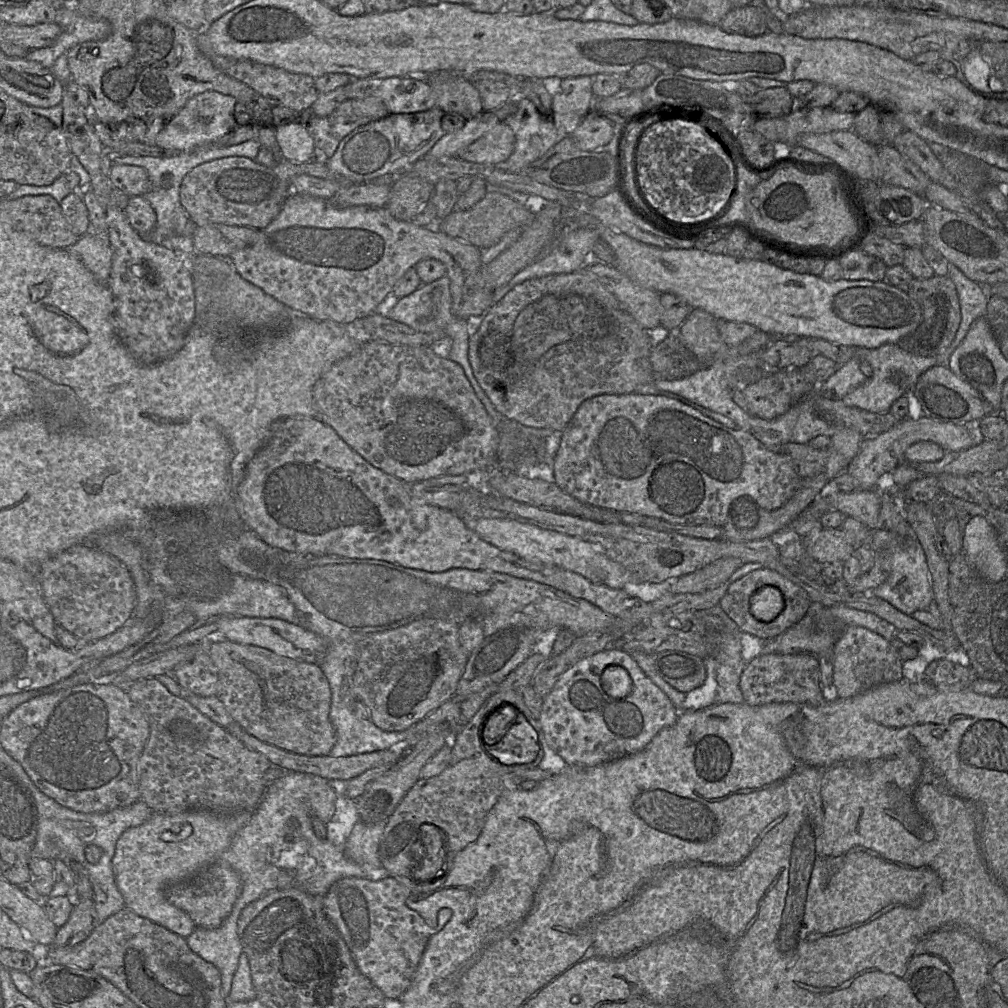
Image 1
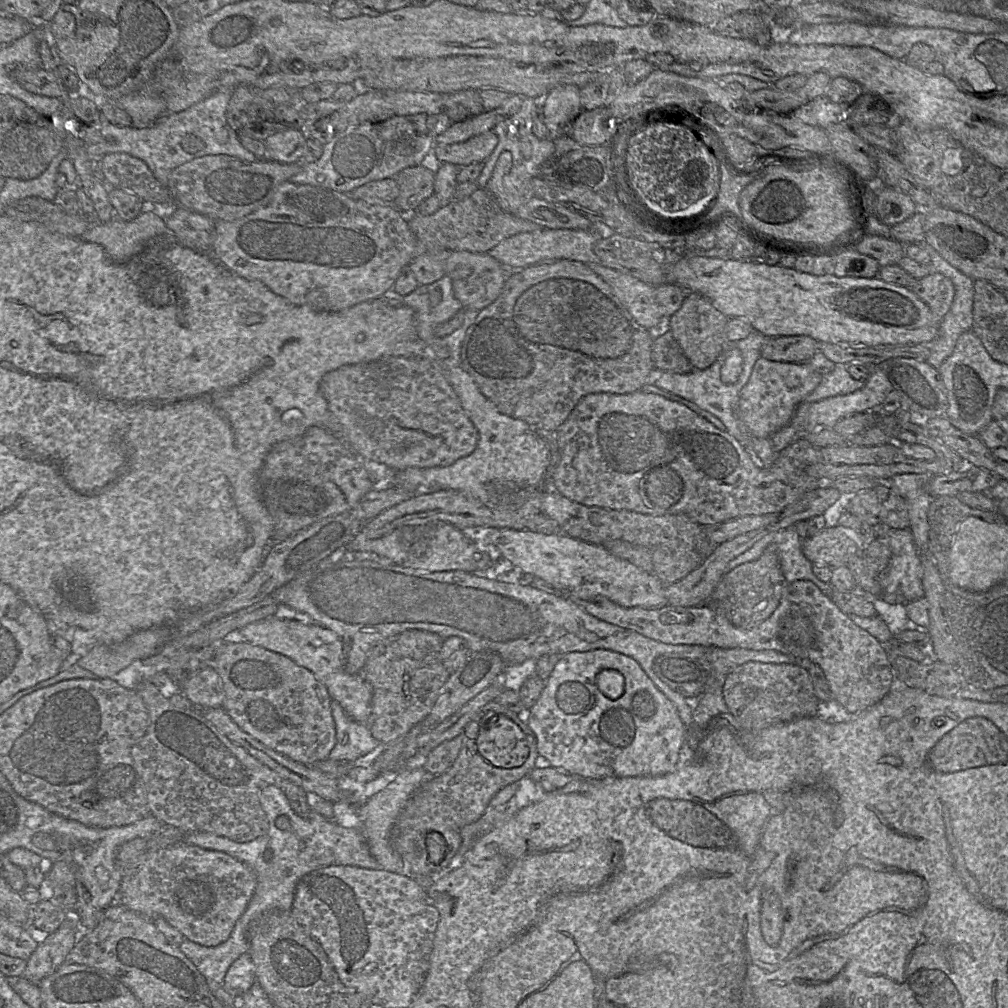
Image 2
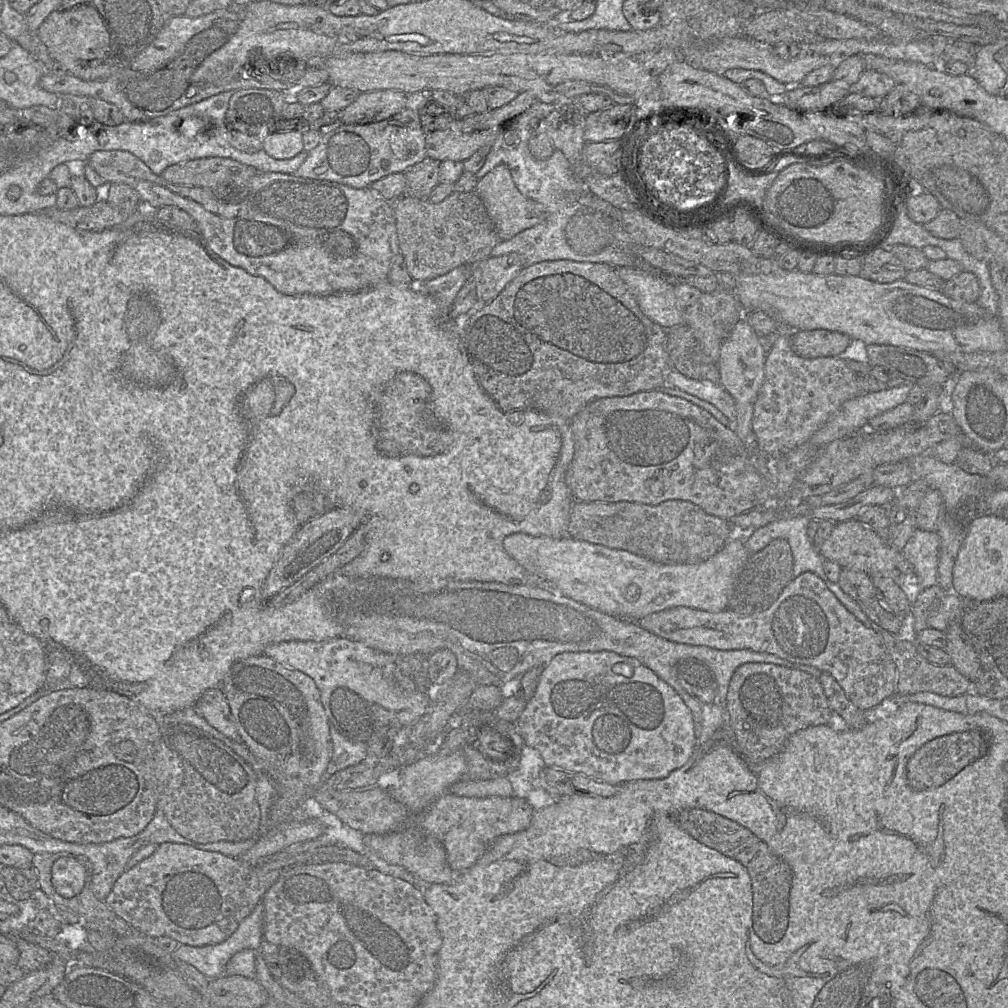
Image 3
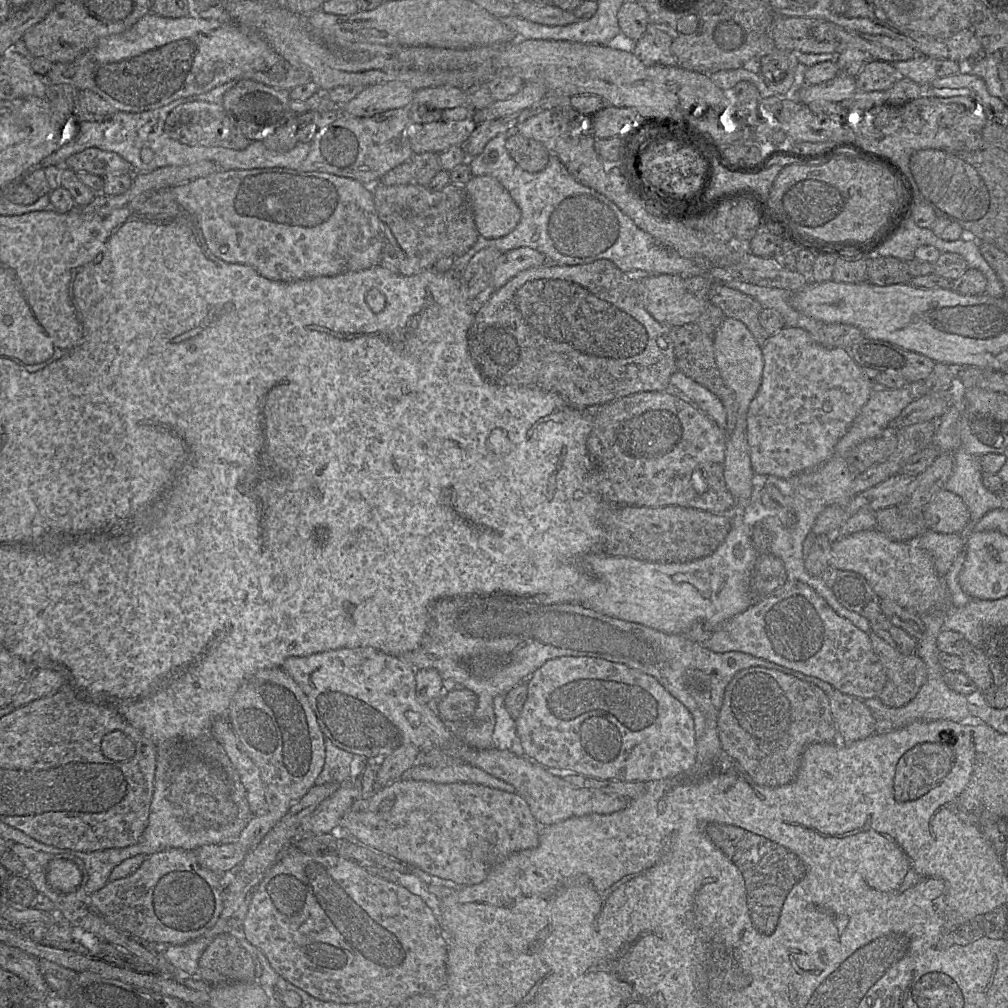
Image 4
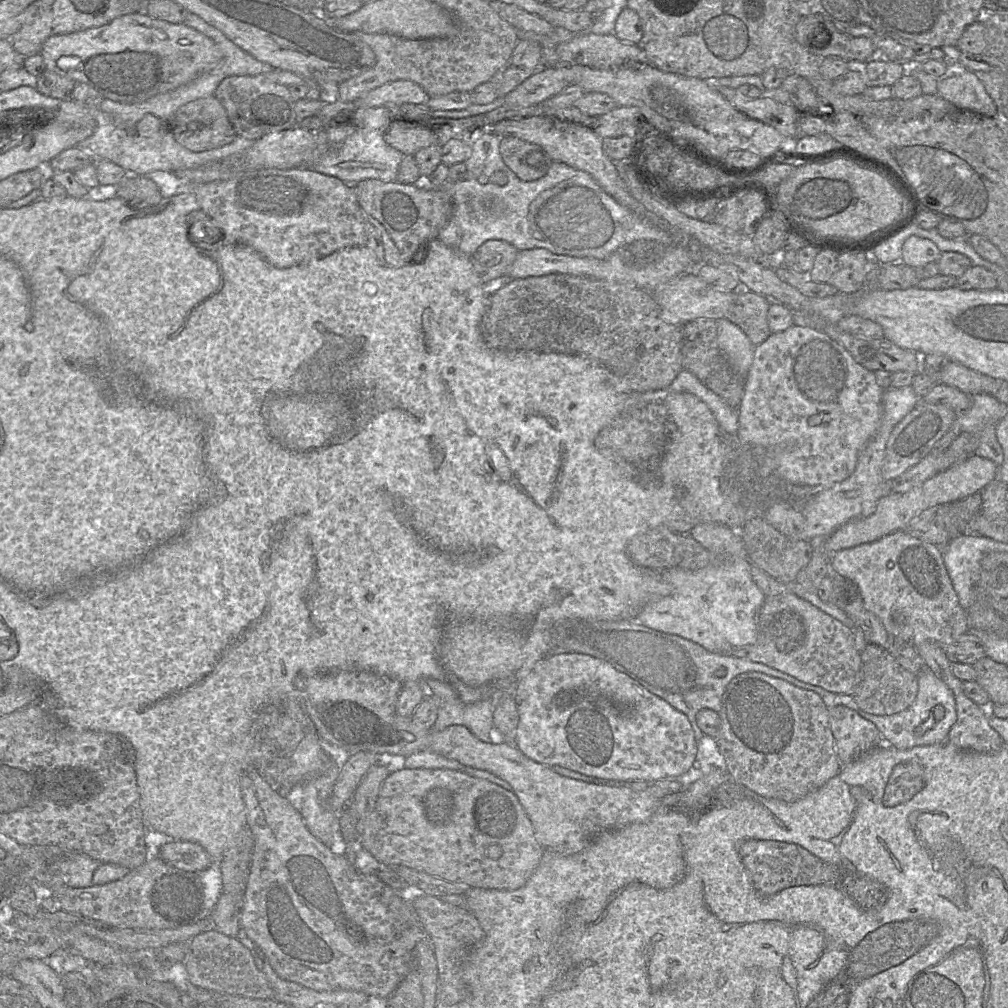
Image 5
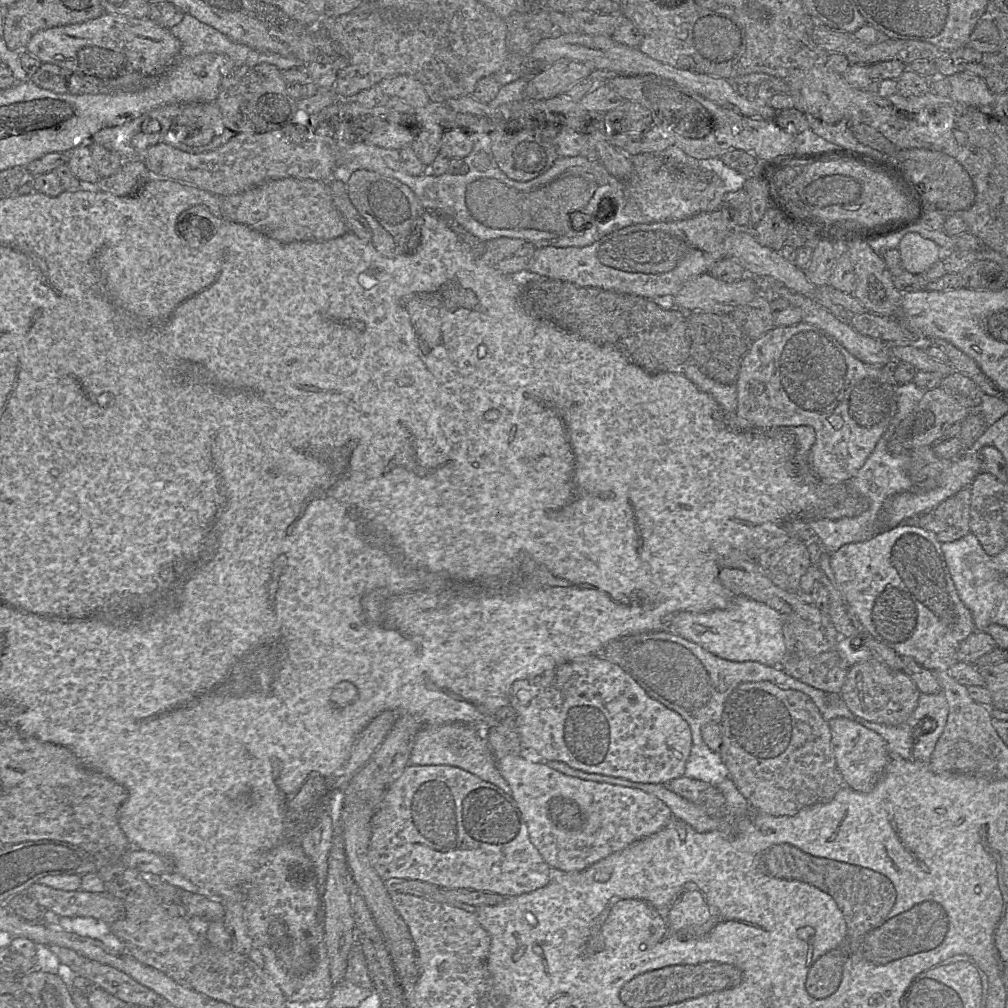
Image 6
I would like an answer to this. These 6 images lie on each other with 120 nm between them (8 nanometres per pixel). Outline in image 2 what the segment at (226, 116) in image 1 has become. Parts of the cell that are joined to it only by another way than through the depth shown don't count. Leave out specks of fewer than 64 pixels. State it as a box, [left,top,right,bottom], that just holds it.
[79,91,260,187]

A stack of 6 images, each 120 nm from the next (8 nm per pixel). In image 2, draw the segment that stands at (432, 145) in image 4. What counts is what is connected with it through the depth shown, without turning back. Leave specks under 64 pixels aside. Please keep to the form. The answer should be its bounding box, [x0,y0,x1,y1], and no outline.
[434,131,498,166]

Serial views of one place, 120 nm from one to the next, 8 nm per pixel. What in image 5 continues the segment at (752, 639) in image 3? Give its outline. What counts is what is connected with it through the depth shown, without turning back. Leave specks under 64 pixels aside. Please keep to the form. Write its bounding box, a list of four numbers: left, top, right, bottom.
[730,592,861,696]

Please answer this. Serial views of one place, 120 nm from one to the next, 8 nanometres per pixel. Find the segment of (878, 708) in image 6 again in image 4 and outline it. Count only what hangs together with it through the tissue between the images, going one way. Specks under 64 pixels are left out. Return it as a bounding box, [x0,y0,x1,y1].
[869,632,927,708]

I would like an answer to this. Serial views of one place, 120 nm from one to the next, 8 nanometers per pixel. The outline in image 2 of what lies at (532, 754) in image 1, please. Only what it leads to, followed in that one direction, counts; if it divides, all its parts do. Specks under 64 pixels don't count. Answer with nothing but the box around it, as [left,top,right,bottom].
[474,711,529,768]

